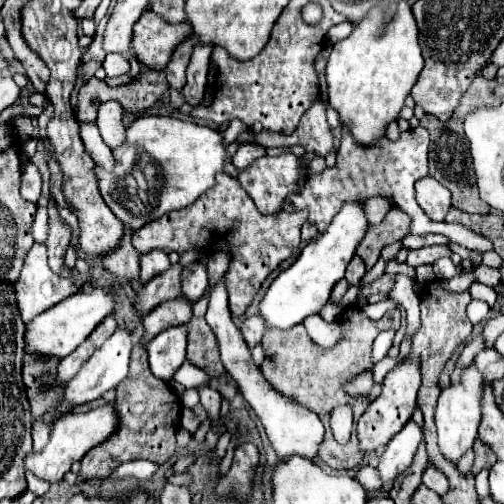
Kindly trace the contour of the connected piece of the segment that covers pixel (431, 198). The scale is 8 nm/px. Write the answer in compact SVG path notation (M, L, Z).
M424 177L416 183L416 203L432 221L444 221L450 211L450 191L446 191L432 177Z

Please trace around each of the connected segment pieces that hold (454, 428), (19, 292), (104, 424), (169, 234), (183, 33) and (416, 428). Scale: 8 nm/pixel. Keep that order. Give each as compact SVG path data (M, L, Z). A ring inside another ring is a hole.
M470 363L462 375L458 383L450 383L448 389L442 389L440 397L438 397L438 407L436 407L436 427L438 427L438 447L442 451L442 455L454 463L458 463L458 459L466 453L466 449L470 449L476 441L476 431L478 425L482 421L482 389L484 389L486 381L482 377L482 373L478 373L476 365Z
M34 243L32 249L28 251L26 259L24 259L24 267L22 267L22 273L20 273L20 279L16 281L14 289L16 289L16 301L18 301L18 311L20 311L20 317L24 323L28 323L30 319L34 319L36 315L44 313L46 309L54 307L56 303L60 303L62 299L70 297L72 293L78 291L80 283L82 283L82 275L76 273L72 279L64 279L64 277L58 277L50 271L48 263L46 263L46 247L40 245L40 243Z
M110 403L92 407L88 411L68 413L66 417L62 417L54 423L54 427L50 431L50 443L46 445L46 449L38 455L32 453L26 457L26 461L24 461L26 469L38 477L50 481L50 483L56 483L64 477L66 471L70 471L72 463L80 461L92 447L100 445L102 441L106 441L116 431L118 431L118 413L116 413L114 405L110 405Z
M218 173L216 185L202 193L198 201L178 211L170 211L164 217L146 223L132 235L132 243L140 255L160 249L164 253L176 251L178 255L200 249L214 253L228 251L230 265L226 271L226 291L228 291L228 305L232 317L244 315L252 299L256 297L262 281L288 257L292 257L300 247L300 229L306 223L306 209L294 213L274 213L274 215L260 215L256 205L252 203L250 195L242 189L236 177L226 173ZM218 227L223 227L217 232ZM196 239L196 243L194 243Z
M152 11L142 13L134 23L134 39L130 43L134 57L148 69L164 71L172 51L190 35L190 25L170 25Z
M408 421L404 425L404 429L386 445L384 455L380 459L378 471L380 471L380 479L388 481L388 479L396 479L402 471L408 469L408 465L414 459L414 453L418 449L418 445L424 441L424 433L422 427L416 421Z

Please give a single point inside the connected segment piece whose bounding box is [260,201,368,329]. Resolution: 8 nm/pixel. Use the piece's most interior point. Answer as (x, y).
(304, 288)

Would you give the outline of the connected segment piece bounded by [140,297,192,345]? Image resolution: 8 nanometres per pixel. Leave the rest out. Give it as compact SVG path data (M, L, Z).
M184 297L178 299L170 299L162 305L158 305L154 311L150 311L142 325L144 325L144 335L140 339L140 345L150 343L158 333L162 333L168 327L174 325L184 325L192 319L192 305L190 301L186 301Z

